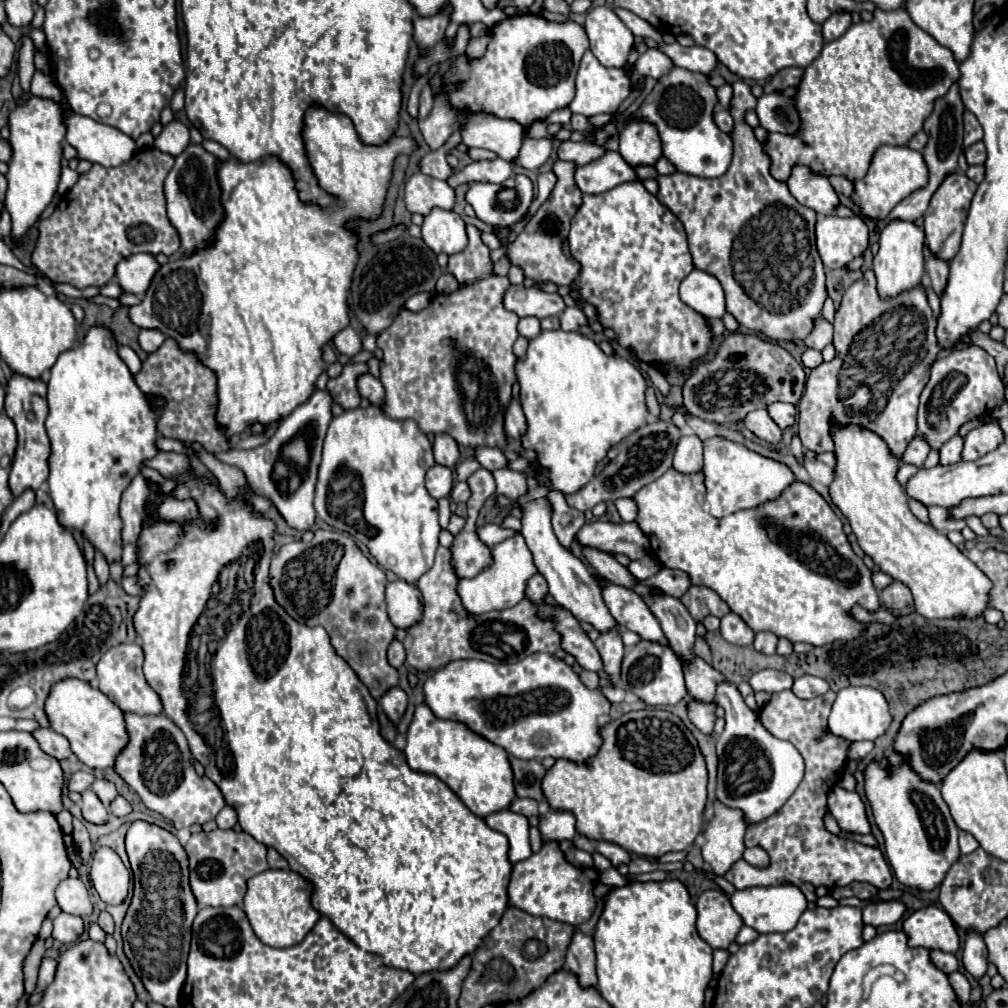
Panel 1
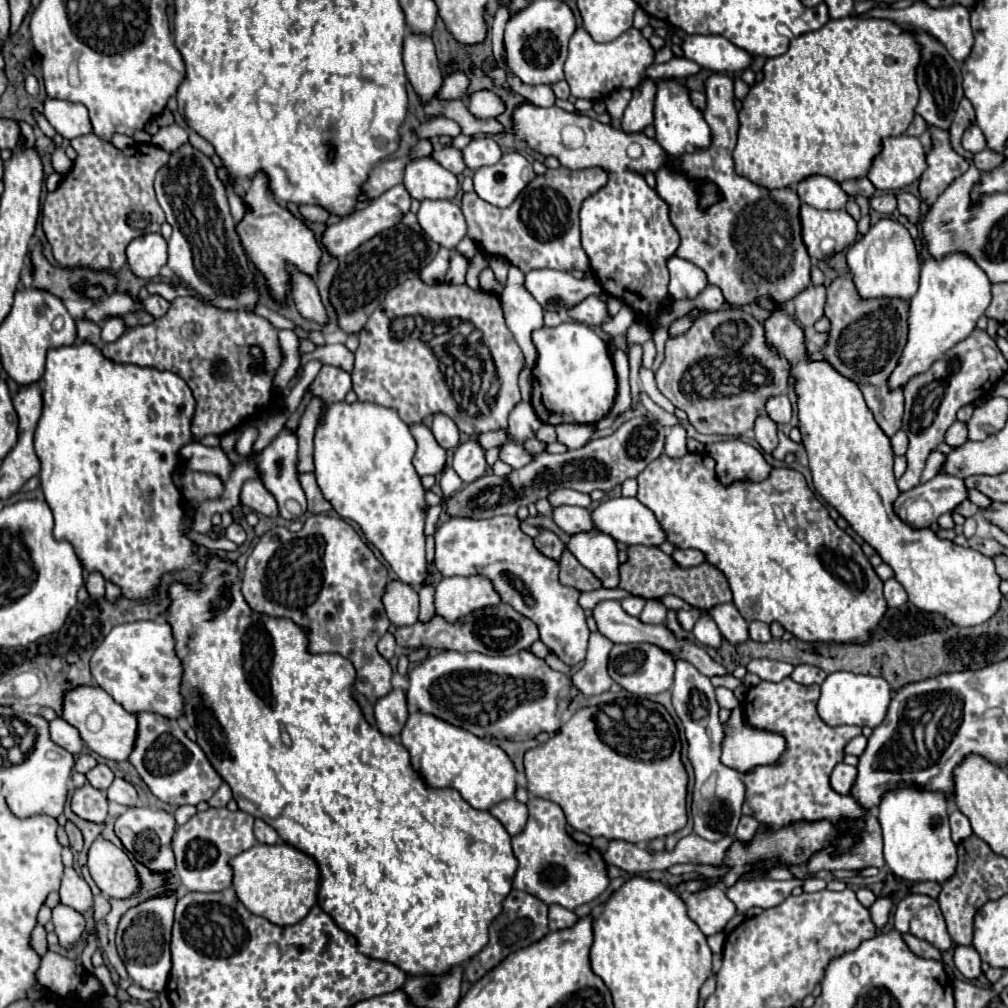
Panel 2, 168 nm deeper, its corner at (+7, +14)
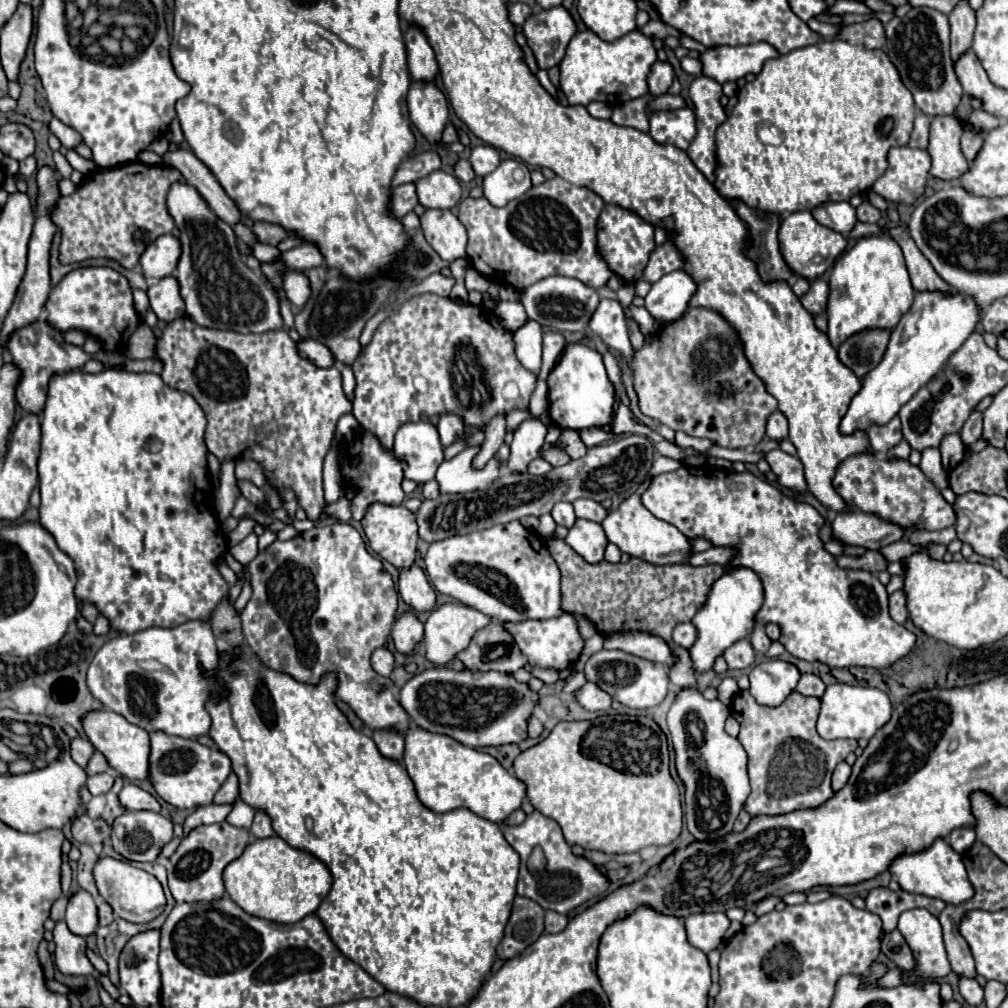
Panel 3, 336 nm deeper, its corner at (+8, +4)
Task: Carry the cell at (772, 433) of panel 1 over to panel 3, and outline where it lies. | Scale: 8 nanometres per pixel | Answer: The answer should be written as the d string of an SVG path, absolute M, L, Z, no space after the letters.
M780 448L772 450L766 454L766 462L770 464L770 470L776 474L776 482L792 492L800 492L804 494L806 488L806 480L804 480L804 472L802 472L802 462L796 456L790 456L786 452L782 452Z

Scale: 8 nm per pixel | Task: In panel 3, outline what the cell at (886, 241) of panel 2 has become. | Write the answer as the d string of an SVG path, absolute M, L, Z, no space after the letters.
M890 236L860 238L836 260L828 282L830 296L826 334L834 348L838 348L848 336L862 330L892 330L900 322L902 314L910 310L914 300L914 288L910 284L902 250Z

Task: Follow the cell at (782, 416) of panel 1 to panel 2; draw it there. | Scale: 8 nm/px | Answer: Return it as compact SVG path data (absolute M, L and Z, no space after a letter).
M785 394L773 396L767 400L765 404L765 412L777 422L777 424L785 424L791 420L791 402Z

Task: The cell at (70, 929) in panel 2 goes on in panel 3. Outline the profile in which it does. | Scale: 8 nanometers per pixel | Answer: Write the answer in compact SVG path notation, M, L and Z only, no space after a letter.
M56 922L54 928L54 944L56 944L56 952L54 952L54 962L58 966L58 970L64 976L94 976L104 990L112 996L118 998L120 992L118 988L114 988L108 978L104 974L100 974L86 958L84 950L86 950L86 940L82 936L76 936L68 930L66 922Z

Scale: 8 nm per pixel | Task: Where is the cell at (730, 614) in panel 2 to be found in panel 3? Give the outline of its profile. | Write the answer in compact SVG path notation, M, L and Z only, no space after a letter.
M744 638L744 640L734 642L724 652L724 660L728 662L728 668L734 668L734 670L742 670L742 668L752 666L752 662L754 662L754 648L752 648L750 640Z

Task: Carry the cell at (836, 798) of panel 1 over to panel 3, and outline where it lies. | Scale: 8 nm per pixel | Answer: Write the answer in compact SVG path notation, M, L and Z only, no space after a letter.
M840 762L832 774L832 790L838 792L850 778L850 766L846 762Z

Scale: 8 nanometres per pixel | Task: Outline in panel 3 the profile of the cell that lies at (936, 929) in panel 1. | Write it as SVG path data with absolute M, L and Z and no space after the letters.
M912 908L900 916L898 930L914 954L914 974L922 980L938 980L950 974L950 962L942 942L942 926L926 908Z

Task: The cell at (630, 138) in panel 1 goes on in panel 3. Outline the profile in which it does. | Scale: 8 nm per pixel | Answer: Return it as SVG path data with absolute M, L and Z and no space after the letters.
M656 60L652 70L650 70L650 76L648 76L648 86L650 86L650 94L652 96L660 96L660 94L666 94L666 90L670 88L672 84L672 78L674 78L674 68L670 62L662 62L662 60Z

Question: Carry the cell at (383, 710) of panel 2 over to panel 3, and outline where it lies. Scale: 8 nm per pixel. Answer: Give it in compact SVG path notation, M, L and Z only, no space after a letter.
M376 730L372 734L372 740L384 758L394 760L394 762L402 760L402 754L404 754L404 736L402 734L398 734L394 730Z

